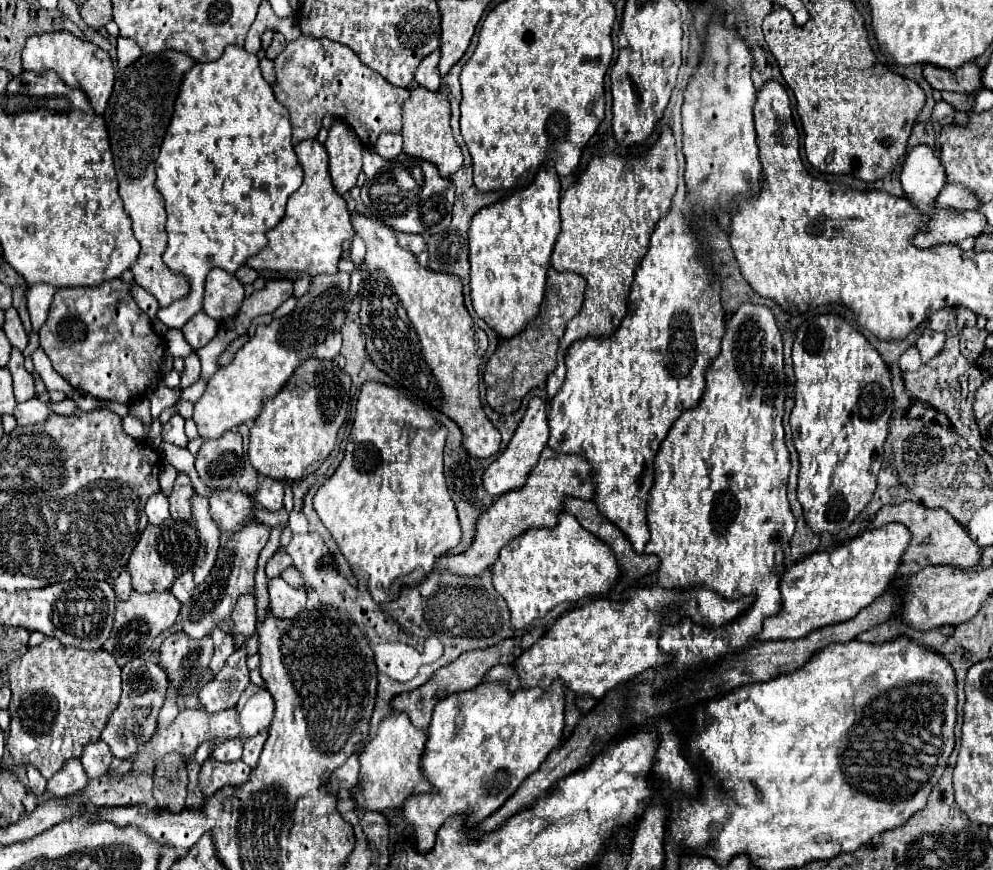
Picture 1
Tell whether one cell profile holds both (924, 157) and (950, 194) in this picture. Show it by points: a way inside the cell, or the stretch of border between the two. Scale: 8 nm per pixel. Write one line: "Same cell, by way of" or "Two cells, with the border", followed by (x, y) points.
Two cells, with the border (933, 209), (935, 198), (939, 195), (941, 188), (946, 183)

